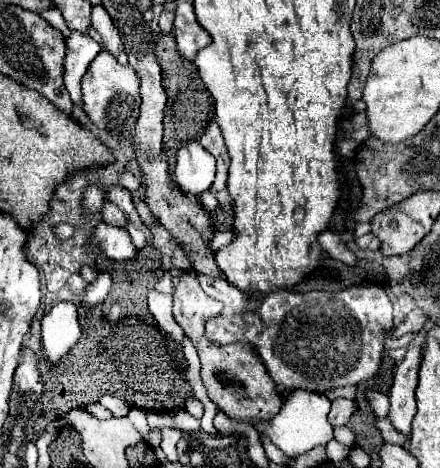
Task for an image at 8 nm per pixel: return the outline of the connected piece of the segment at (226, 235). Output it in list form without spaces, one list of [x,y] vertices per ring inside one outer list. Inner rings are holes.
[[[232,230],[218,232],[218,234],[212,238],[212,242],[210,242],[210,248],[212,248],[212,250],[220,250],[224,244],[230,244],[230,242],[232,242],[232,238],[234,238]]]

